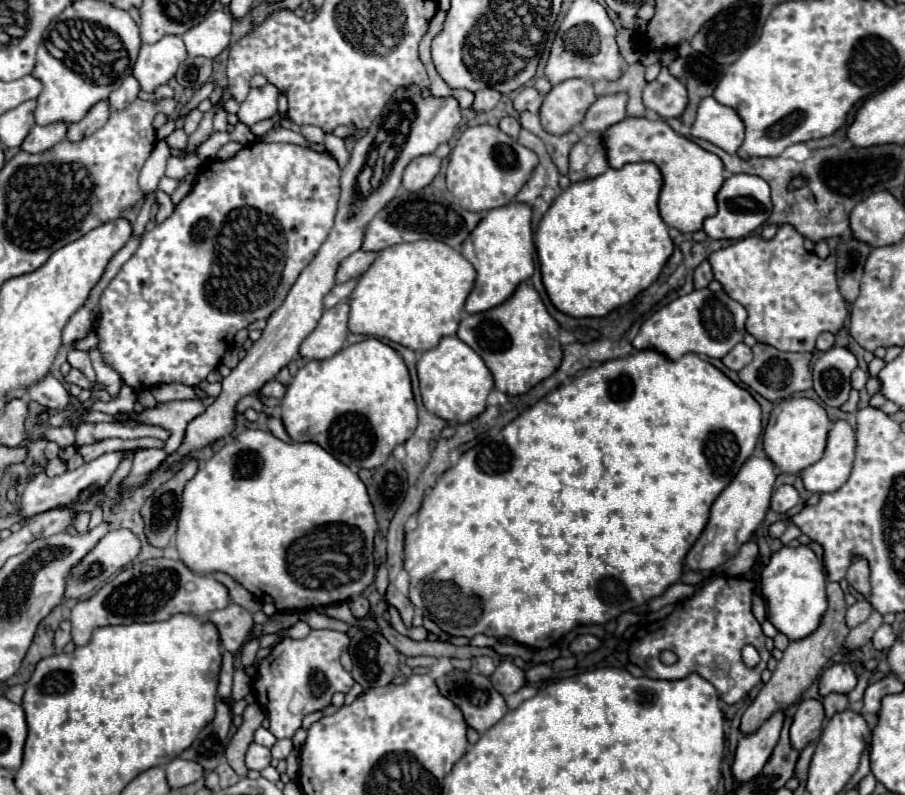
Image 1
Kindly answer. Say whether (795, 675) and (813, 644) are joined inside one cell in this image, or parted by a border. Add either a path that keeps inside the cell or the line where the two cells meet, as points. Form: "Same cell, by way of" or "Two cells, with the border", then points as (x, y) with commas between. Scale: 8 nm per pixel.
Same cell, by way of (808, 663)

